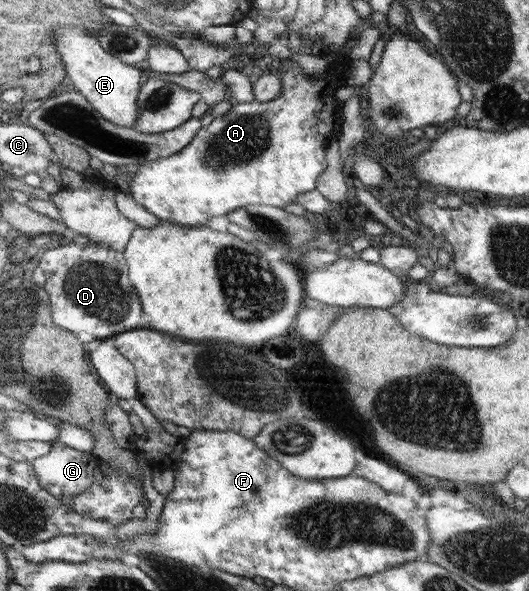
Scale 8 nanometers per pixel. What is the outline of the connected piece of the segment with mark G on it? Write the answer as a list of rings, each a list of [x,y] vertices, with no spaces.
[[[57,441],[53,444],[52,452],[36,459],[33,466],[40,484],[61,502],[69,504],[76,495],[87,491],[93,485],[96,471],[101,464],[102,461],[93,452],[81,451]]]

